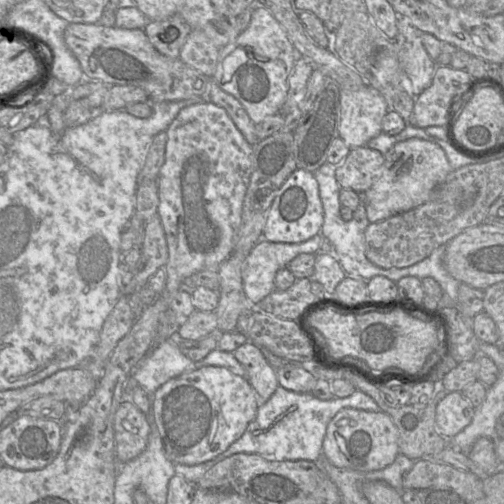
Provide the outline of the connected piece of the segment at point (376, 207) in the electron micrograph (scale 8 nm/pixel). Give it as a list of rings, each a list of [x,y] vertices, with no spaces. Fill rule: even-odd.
[[[417,138],[396,143],[384,154],[380,176],[364,193],[369,222],[379,222],[422,205],[451,171],[448,158],[439,145]]]

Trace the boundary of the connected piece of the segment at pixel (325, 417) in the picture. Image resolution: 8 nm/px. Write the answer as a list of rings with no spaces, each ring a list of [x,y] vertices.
[[[279,385],[267,401],[260,402],[257,415],[244,434],[223,453],[212,460],[196,465],[174,464],[175,474],[181,475],[189,483],[196,485],[212,466],[237,453],[259,454],[275,461],[316,462],[323,454],[323,441],[328,424],[339,411],[345,408],[381,411],[375,400],[360,390],[356,390],[346,398],[335,397],[332,400],[321,400],[310,393],[297,393]]]

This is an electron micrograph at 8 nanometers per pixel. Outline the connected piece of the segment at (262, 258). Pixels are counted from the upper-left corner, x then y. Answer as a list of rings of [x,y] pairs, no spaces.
[[[319,233],[300,243],[270,242],[259,240],[249,252],[242,265],[242,280],[245,294],[253,304],[275,290],[275,275],[279,269],[286,268],[288,263],[302,253],[332,252],[330,243]]]

